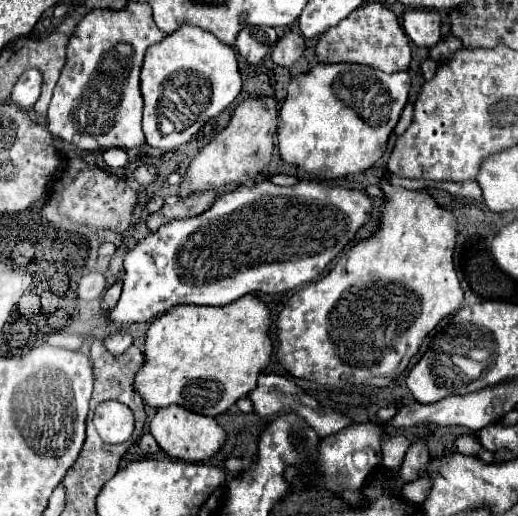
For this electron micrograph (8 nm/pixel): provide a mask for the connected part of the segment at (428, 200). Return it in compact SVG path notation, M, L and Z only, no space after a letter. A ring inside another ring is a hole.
M387 183L383 193L385 197L379 207L377 231L347 249L325 277L299 289L279 313L277 357L285 371L293 377L313 379L321 385L335 387L345 383L387 387L407 369L425 335L443 317L455 313L463 303L463 289L453 265L455 241L459 233L455 215L437 205L431 195L421 191L409 191Z

